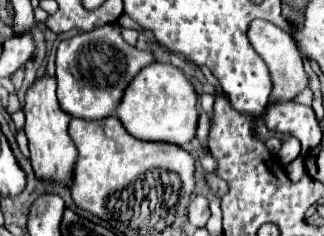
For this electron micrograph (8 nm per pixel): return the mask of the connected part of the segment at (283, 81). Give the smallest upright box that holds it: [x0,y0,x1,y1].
[248,21,308,104]

